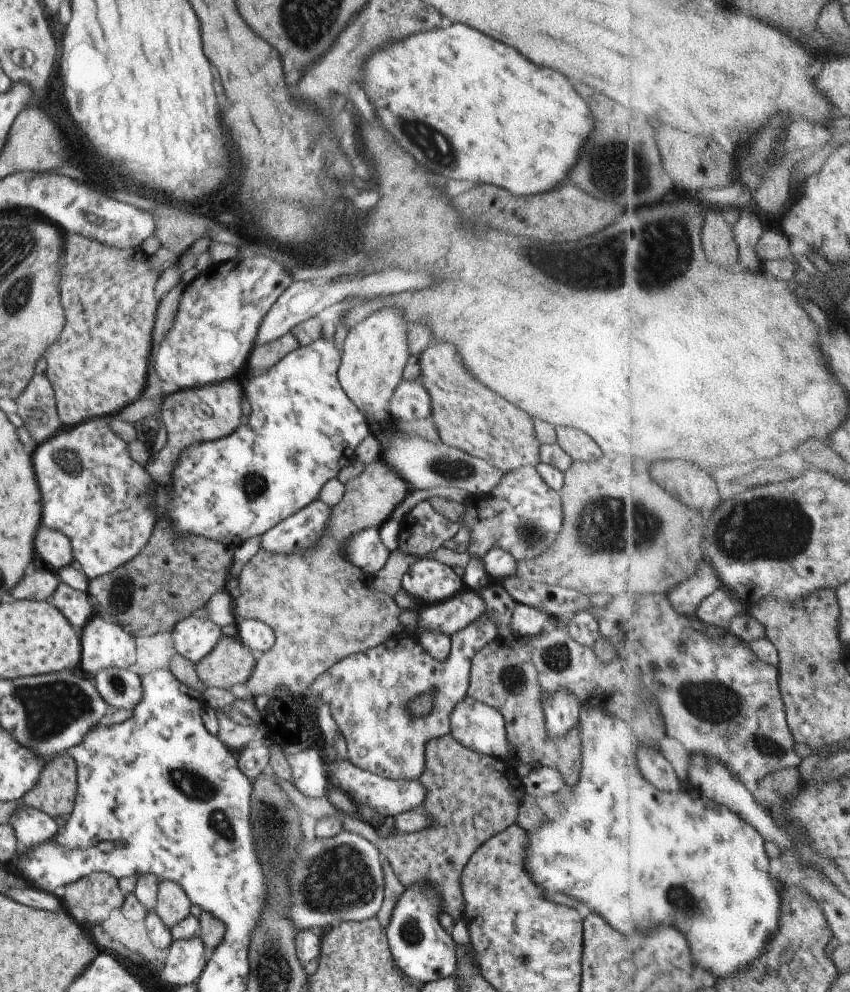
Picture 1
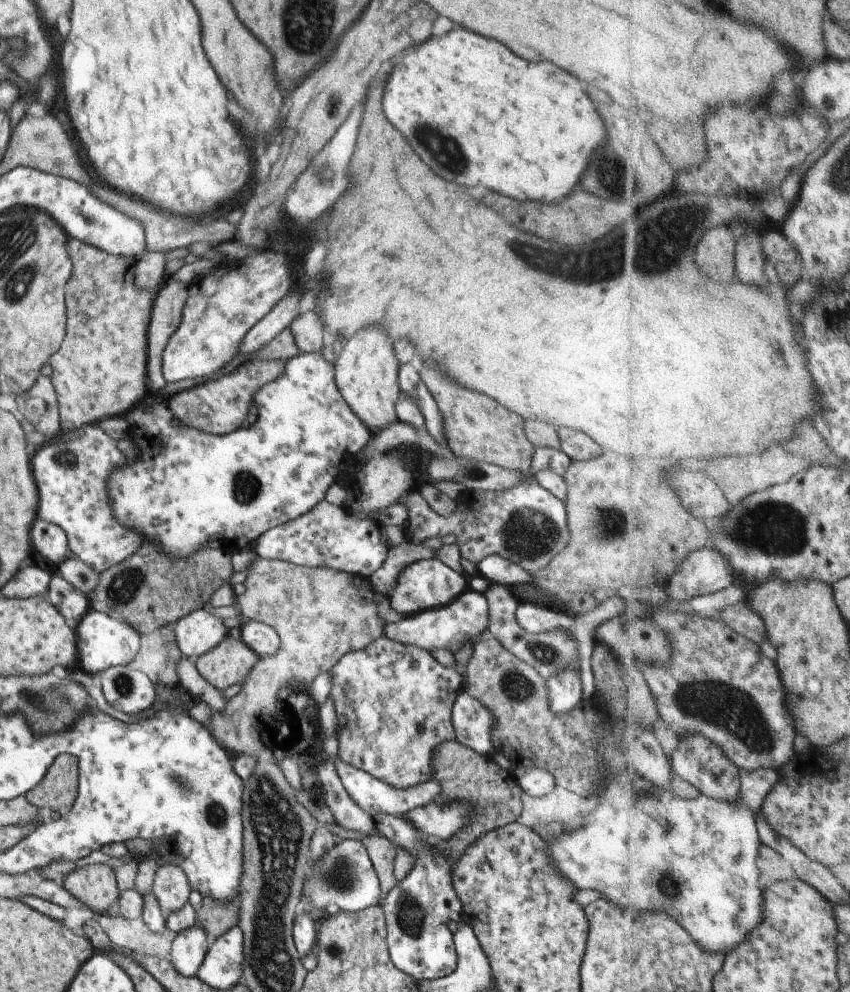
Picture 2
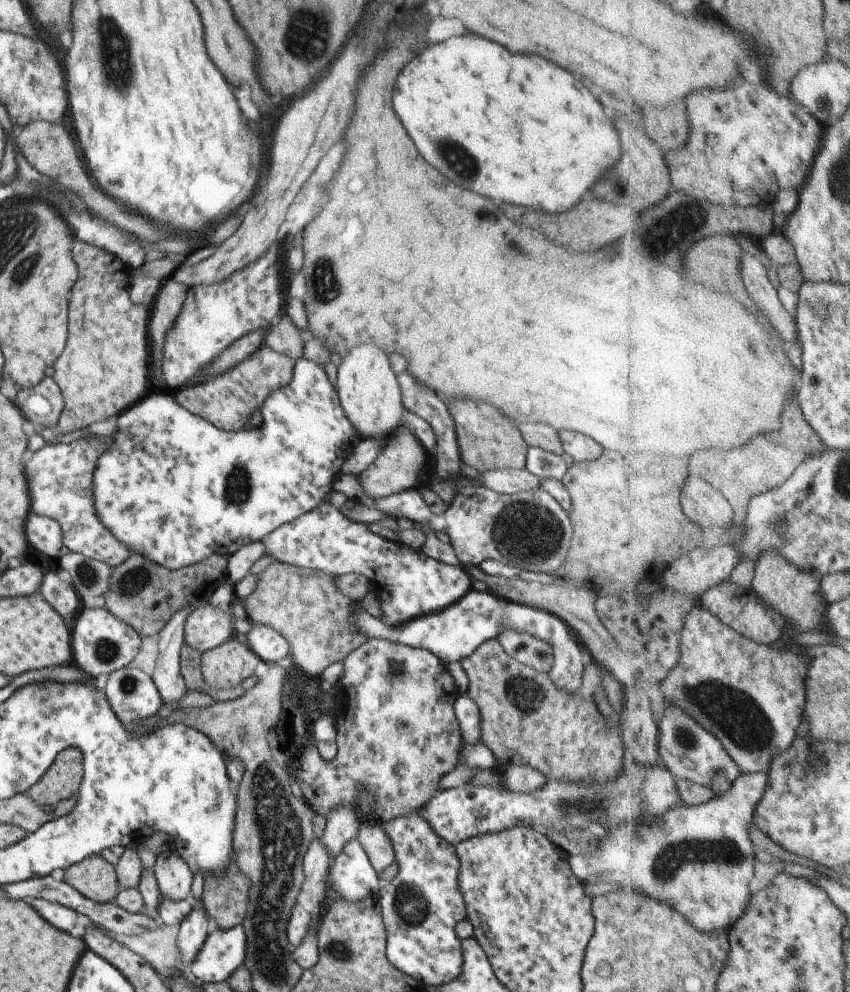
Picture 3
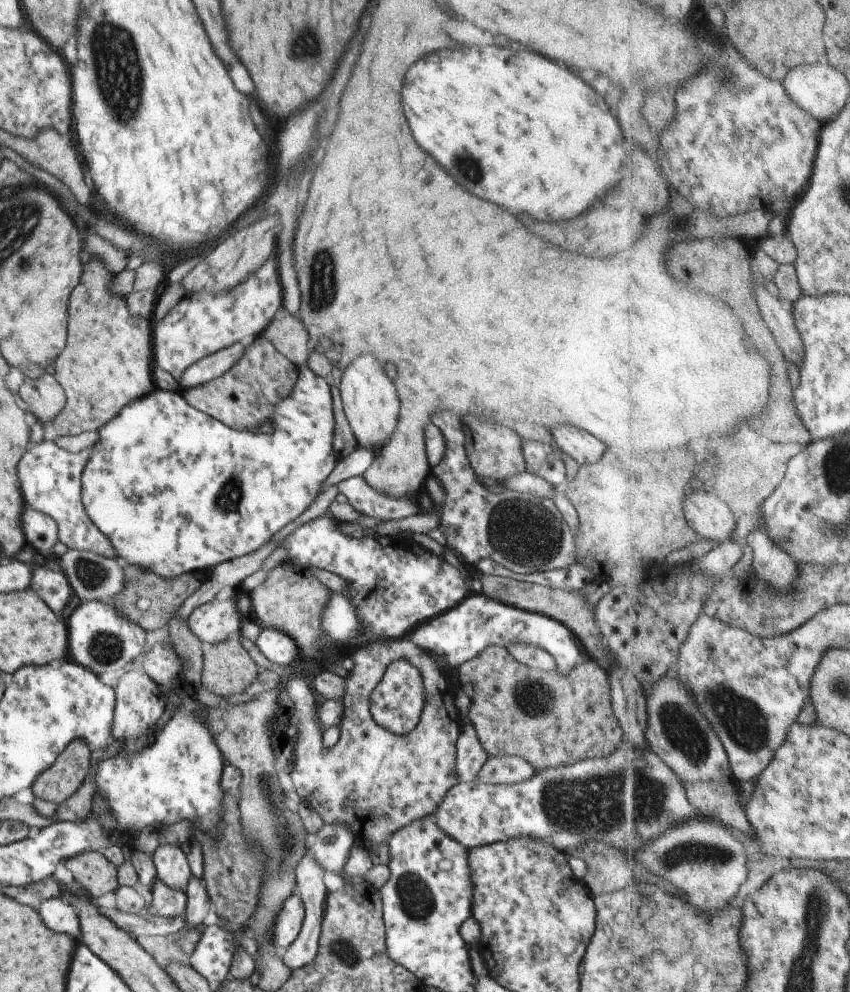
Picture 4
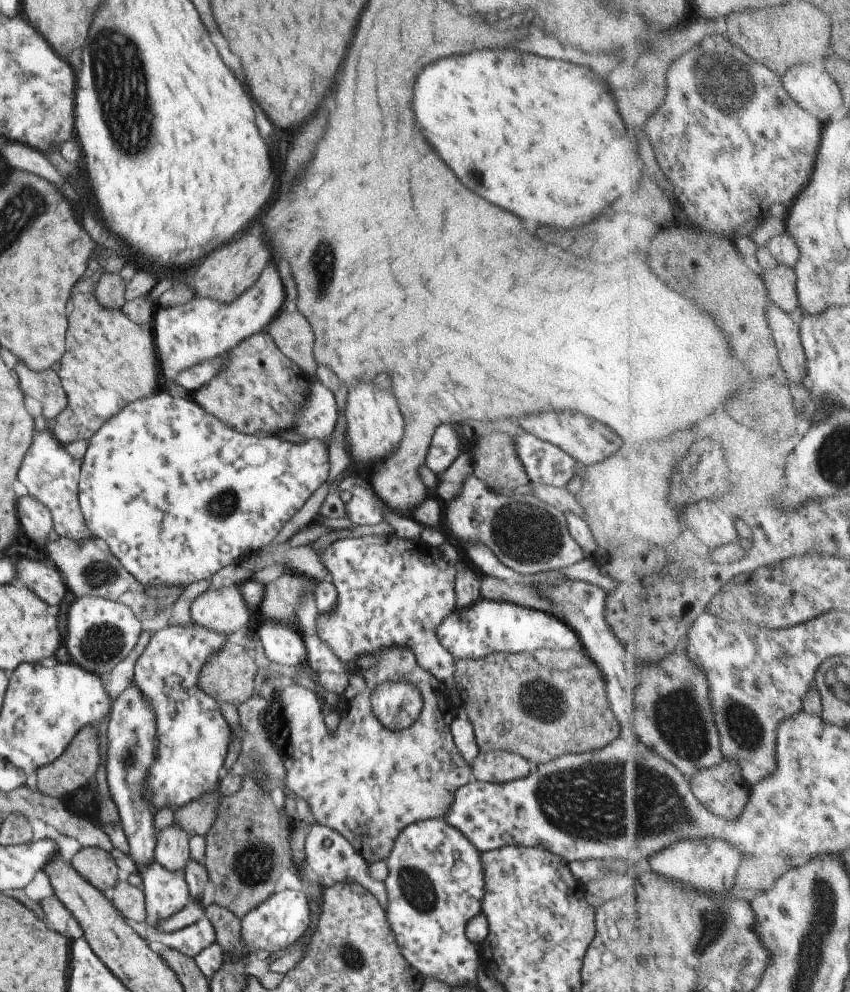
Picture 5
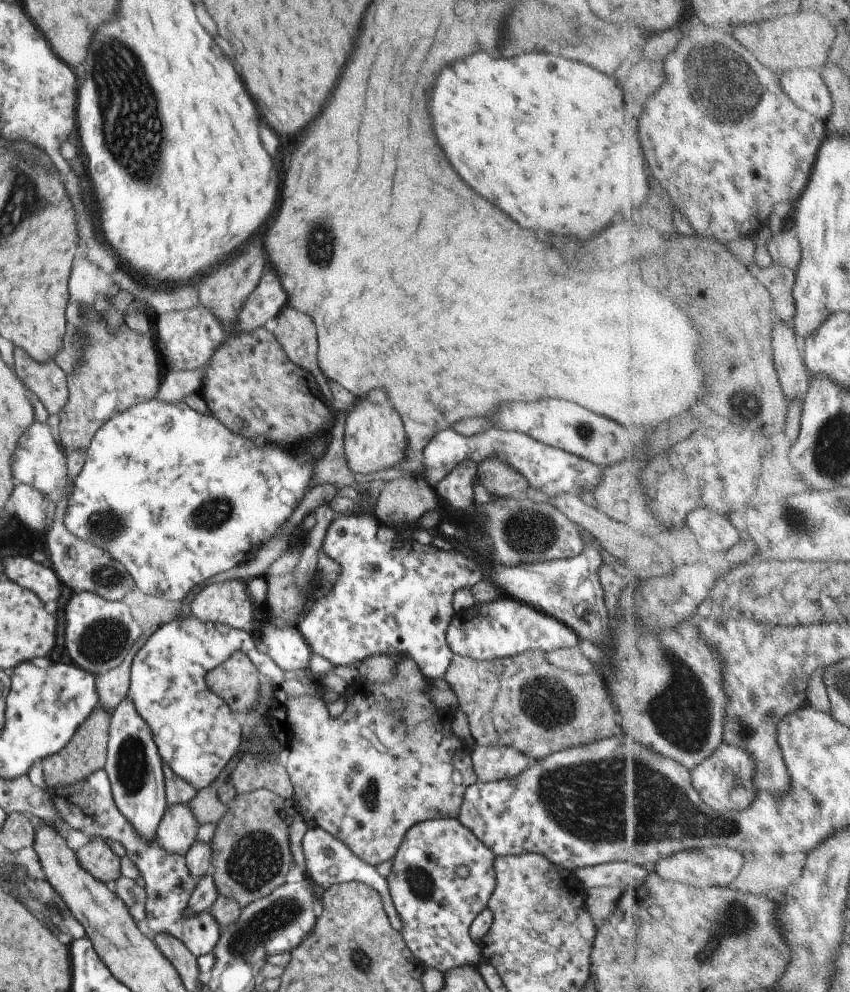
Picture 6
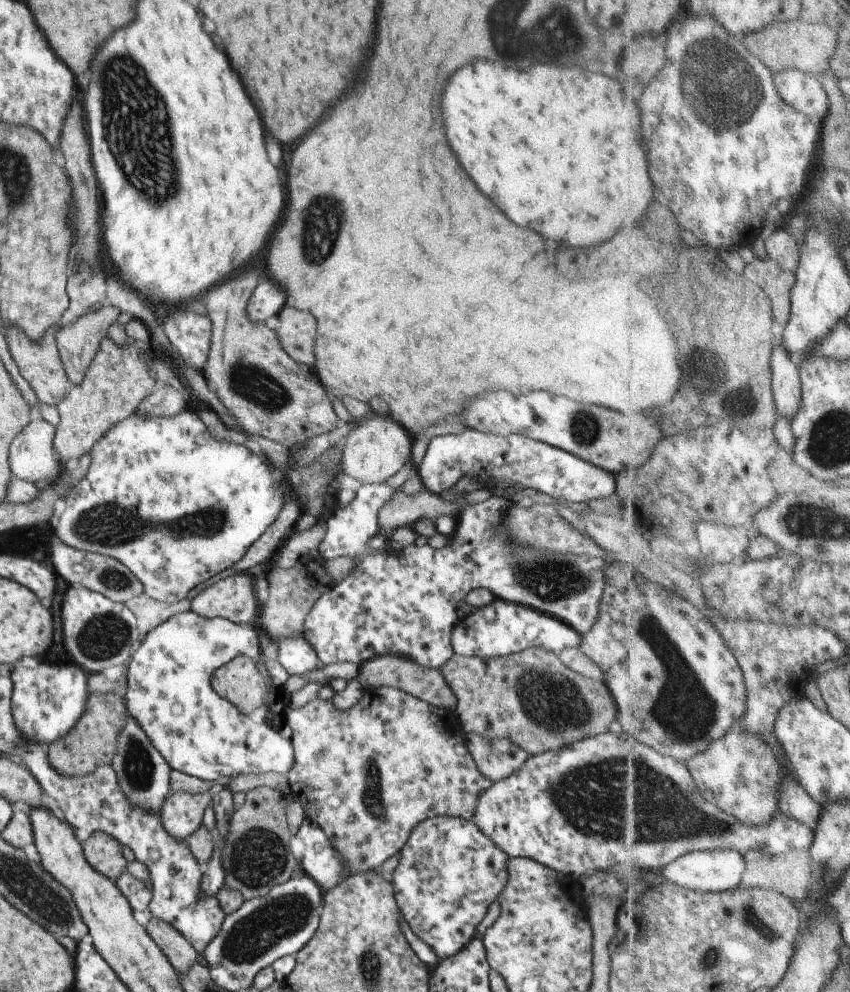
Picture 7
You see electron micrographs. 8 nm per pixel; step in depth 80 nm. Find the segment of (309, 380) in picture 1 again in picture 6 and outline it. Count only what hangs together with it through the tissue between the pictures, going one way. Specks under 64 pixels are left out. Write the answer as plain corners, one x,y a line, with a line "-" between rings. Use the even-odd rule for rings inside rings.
155,398
146,403
137,403
105,421
93,435
85,450
85,459
81,470
73,480
73,490
65,505
62,524
66,527
67,532
73,534
75,538
83,542
93,543
96,547
107,552
111,558
120,562
133,579
134,586
143,594
163,597
168,601
178,603
196,584
202,583
210,576
215,576
217,572
225,572
225,570
249,560
251,552
255,553
263,542
272,537
276,528
287,520
304,494
313,487
309,487
307,484
313,463
301,466
301,460
297,459
295,453
298,454
295,446
281,447
275,443
261,440
253,440
253,442
251,439
245,440
245,437
227,430
213,416
207,417
191,410
184,402
168,405

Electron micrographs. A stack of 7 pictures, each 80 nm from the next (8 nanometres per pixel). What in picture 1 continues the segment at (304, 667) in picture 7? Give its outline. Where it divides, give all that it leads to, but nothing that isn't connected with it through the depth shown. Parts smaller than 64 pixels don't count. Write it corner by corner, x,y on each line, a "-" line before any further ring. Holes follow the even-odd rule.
239,619
235,626
235,638
253,654
259,655
271,648
275,638
269,625
255,619

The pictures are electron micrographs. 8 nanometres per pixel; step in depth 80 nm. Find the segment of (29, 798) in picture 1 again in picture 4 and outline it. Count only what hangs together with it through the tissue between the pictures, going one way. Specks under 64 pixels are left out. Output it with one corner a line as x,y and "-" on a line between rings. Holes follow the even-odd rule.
73,740
56,756
51,766
35,777
30,785
32,794
61,804
79,789
89,770
89,750
85,742

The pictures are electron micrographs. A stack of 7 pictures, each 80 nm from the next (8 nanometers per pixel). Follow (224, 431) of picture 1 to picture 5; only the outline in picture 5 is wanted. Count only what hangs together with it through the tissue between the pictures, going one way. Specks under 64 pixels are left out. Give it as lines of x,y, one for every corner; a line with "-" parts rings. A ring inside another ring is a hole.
259,331
239,341
223,356
213,378
191,393
191,400
232,431
242,434
265,435
291,428
300,404
306,402
308,376
279,352
267,332

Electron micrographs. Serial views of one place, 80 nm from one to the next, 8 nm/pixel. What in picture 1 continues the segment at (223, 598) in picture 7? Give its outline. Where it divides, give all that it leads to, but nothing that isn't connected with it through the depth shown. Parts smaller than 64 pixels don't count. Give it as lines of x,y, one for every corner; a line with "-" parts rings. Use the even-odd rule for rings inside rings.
191,614
178,620
171,630
173,648
179,656
183,656
194,665
217,644
221,634
220,627
209,620

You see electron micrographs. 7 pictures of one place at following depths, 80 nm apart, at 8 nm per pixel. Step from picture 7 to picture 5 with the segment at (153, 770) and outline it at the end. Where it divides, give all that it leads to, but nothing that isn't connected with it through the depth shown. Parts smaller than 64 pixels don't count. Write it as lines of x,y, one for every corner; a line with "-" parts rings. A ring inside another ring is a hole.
131,680
127,688
113,701
108,715
109,722
105,728
107,731
105,782
109,789
111,802
115,804
119,813
119,824
129,848
127,856
138,873
141,866
149,866
154,861
153,850
156,838
153,816
156,812
151,802
143,796
143,792
145,792
147,768
153,764
153,752
156,746
155,714
149,702
143,698
143,692
139,692

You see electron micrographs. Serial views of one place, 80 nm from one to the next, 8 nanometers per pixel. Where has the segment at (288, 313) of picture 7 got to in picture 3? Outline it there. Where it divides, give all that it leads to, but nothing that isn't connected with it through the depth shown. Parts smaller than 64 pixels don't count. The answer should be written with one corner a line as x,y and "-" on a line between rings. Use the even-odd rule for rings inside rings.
281,317
277,324
273,324
264,334
263,344
279,354
296,361
302,357
305,336
291,322
289,317

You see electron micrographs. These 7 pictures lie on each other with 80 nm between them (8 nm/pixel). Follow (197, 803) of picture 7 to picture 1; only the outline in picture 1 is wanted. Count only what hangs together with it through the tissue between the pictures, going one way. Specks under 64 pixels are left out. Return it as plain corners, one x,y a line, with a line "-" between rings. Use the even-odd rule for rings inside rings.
173,879
158,880
154,911
170,930
176,922
189,914
190,900
180,884

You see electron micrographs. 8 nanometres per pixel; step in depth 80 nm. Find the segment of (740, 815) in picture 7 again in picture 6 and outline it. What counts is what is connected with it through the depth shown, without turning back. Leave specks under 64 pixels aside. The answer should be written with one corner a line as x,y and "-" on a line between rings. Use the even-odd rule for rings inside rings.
724,741
711,757
691,770
691,773
694,787
703,800
721,814
748,809
756,802
761,790
756,783
756,758
745,747
728,744
727,741

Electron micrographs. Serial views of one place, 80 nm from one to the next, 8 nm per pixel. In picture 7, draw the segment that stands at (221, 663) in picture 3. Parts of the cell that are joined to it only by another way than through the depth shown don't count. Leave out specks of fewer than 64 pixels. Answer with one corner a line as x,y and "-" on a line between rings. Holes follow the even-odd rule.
245,655
234,656
216,668
210,676
210,687
245,716
264,704
268,692
257,666

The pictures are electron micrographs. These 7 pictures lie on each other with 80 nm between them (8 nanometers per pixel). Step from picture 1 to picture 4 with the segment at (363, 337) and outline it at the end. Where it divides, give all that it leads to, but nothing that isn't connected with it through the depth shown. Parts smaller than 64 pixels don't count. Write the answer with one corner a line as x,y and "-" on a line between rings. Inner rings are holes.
359,354
359,358
345,370
341,371
339,381
339,395
343,413
355,437
356,446
371,448
375,451
381,449
385,442
389,441
391,434
395,432
398,422
399,400
395,396
393,380
389,380
379,362
373,358

